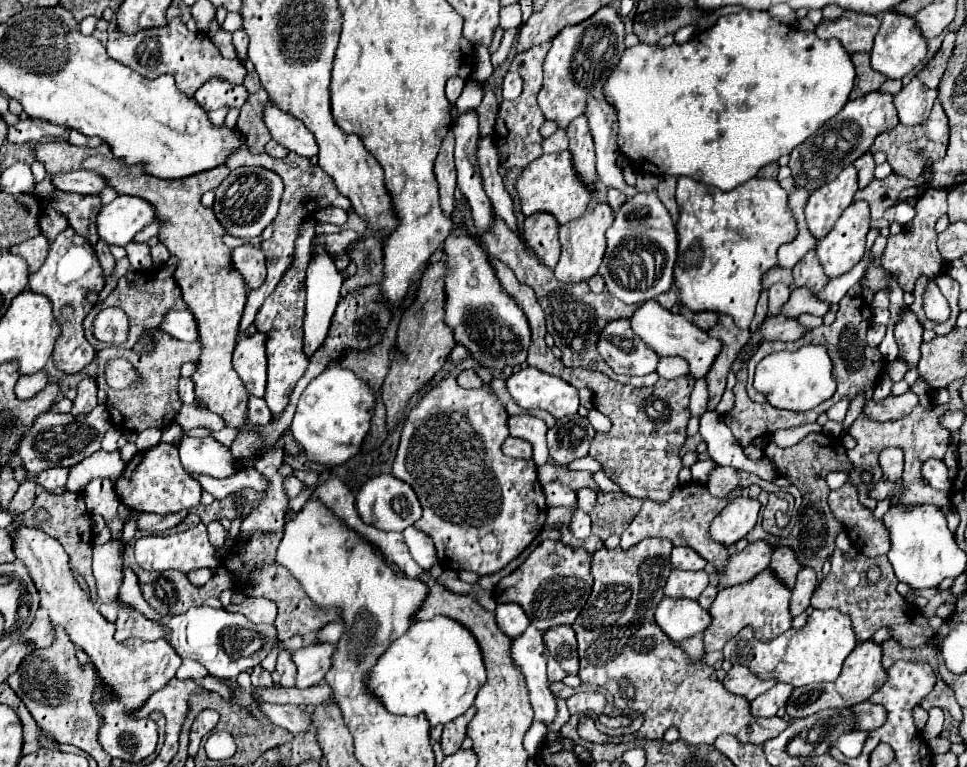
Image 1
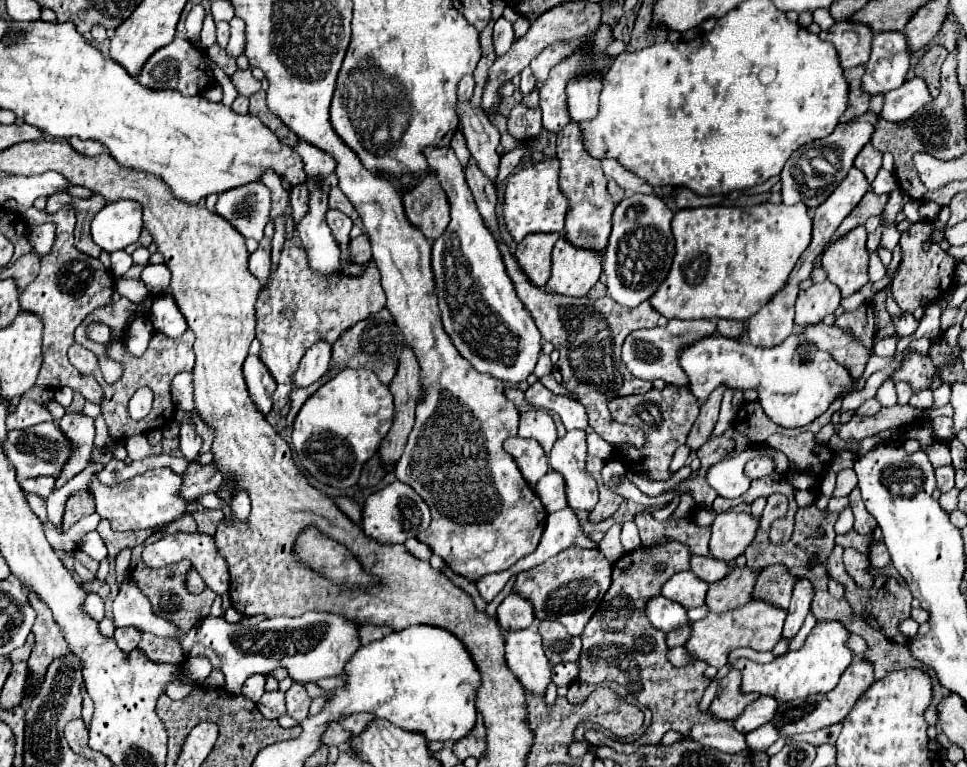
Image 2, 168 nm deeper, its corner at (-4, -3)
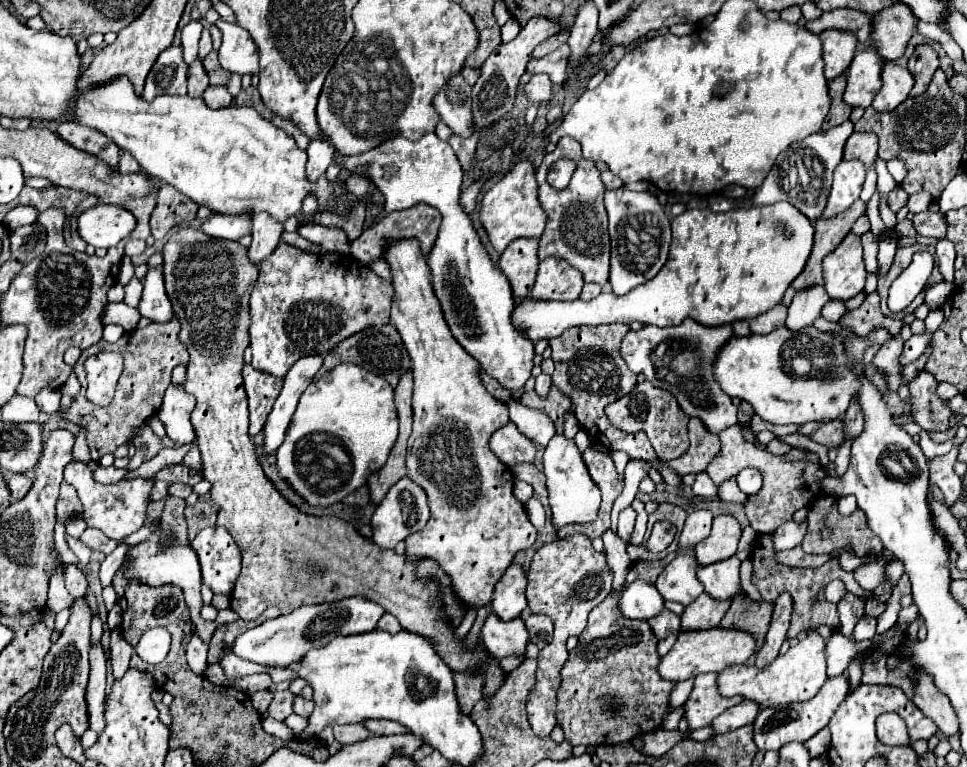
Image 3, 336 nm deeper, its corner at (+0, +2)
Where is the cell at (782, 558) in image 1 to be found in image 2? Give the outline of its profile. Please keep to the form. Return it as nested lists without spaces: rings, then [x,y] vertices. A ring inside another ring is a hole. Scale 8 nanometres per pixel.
[[[773,565],[759,573],[751,599],[761,599],[765,603],[773,603],[773,607],[787,611],[793,585],[795,577],[791,577],[783,565]]]

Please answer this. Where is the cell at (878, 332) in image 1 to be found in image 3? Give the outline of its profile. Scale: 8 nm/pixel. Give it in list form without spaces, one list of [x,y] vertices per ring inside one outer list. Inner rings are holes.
[[[897,338],[893,342],[885,342],[877,354],[873,356],[873,364],[889,374],[889,390],[897,390],[901,384],[901,366],[899,366],[899,354],[903,350],[903,340]]]

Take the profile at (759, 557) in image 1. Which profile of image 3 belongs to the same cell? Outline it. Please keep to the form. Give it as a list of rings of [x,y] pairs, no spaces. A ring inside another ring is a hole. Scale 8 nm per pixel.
[[[701,594],[693,604],[685,608],[685,614],[681,614],[681,628],[683,630],[713,628],[727,614],[729,606],[731,600],[717,600],[711,598],[709,594]]]

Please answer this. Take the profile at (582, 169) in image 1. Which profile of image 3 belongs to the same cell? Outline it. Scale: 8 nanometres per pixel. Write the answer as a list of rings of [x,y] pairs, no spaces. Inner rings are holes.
[[[563,136],[557,142],[557,148],[551,154],[547,154],[543,158],[541,166],[537,168],[537,182],[539,182],[541,204],[545,206],[545,212],[549,216],[545,232],[539,240],[539,258],[561,256],[573,268],[583,272],[585,282],[597,282],[601,286],[607,284],[607,278],[609,278],[609,234],[607,234],[607,212],[605,212],[605,204],[603,204],[605,184],[601,182],[595,162],[589,162],[583,158],[581,146],[573,138]],[[561,158],[573,160],[577,164],[577,168],[571,176],[569,186],[563,190],[557,190],[557,188],[549,186],[547,174],[551,170],[551,166]]]

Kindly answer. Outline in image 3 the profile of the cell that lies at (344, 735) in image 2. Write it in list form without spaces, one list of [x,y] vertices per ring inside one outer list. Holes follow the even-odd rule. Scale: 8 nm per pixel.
[[[337,724],[337,726],[333,726],[333,734],[339,744],[353,744],[353,742],[359,742],[369,736],[369,732],[363,724]]]

